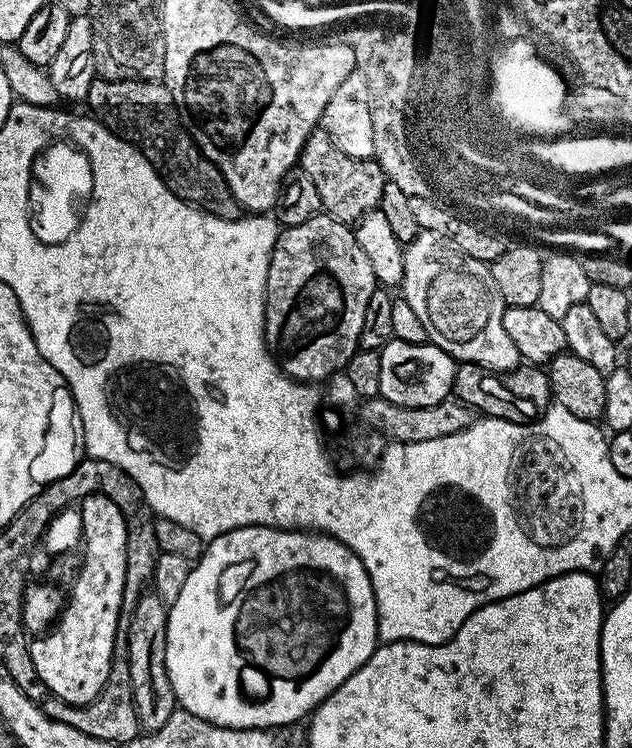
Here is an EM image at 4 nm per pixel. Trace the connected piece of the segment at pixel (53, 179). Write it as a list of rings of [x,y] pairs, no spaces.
[[[71,135],[53,139],[32,152],[28,160],[28,176],[30,182],[23,189],[23,225],[34,228],[42,242],[66,242],[66,238],[72,236],[72,228],[78,224],[76,216],[90,213],[94,190],[90,176],[96,176],[96,168],[92,168],[92,152],[88,152],[80,140],[72,140]]]

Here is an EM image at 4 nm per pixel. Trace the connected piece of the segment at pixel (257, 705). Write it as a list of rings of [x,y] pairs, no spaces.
[[[246,526],[235,528],[221,536],[207,541],[203,554],[192,564],[186,578],[186,587],[178,594],[178,602],[168,609],[168,629],[164,631],[164,665],[168,671],[168,681],[176,695],[176,703],[181,709],[211,724],[227,728],[263,728],[277,730],[283,724],[292,724],[295,720],[303,721],[315,712],[321,704],[354,670],[361,668],[374,654],[378,646],[378,618],[376,617],[376,599],[366,566],[340,540],[319,532],[293,530],[290,528],[263,528]]]

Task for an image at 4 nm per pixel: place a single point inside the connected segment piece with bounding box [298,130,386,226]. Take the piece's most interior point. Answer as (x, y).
(348, 188)

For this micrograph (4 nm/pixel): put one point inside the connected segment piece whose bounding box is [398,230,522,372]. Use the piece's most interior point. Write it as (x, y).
(454, 295)

